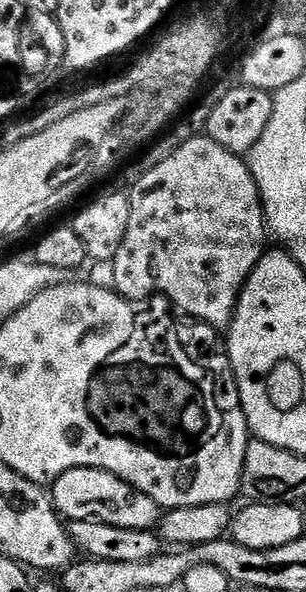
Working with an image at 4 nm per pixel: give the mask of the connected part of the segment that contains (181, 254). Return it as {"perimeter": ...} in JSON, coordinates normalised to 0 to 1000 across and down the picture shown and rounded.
{"perimeter":[[[670,230],[621,233],[598,247],[575,248],[546,267],[523,269],[480,294],[458,296],[451,309],[418,321],[418,333],[425,338],[418,392],[405,392],[405,412],[392,412],[392,426],[379,426],[369,439],[379,453],[373,490],[438,514],[461,512],[461,503],[477,503],[487,497],[533,497],[549,508],[572,510],[601,529],[650,537],[650,541],[634,539],[650,546],[676,544],[680,549],[735,559],[748,552],[752,542],[765,539],[765,522],[810,466],[830,458],[837,446],[876,421],[876,410],[869,410],[869,402],[876,409],[876,390],[869,367],[856,356],[856,333],[837,318],[837,304],[824,297],[814,279],[781,262],[719,250],[719,243],[706,243],[686,233]]]}

